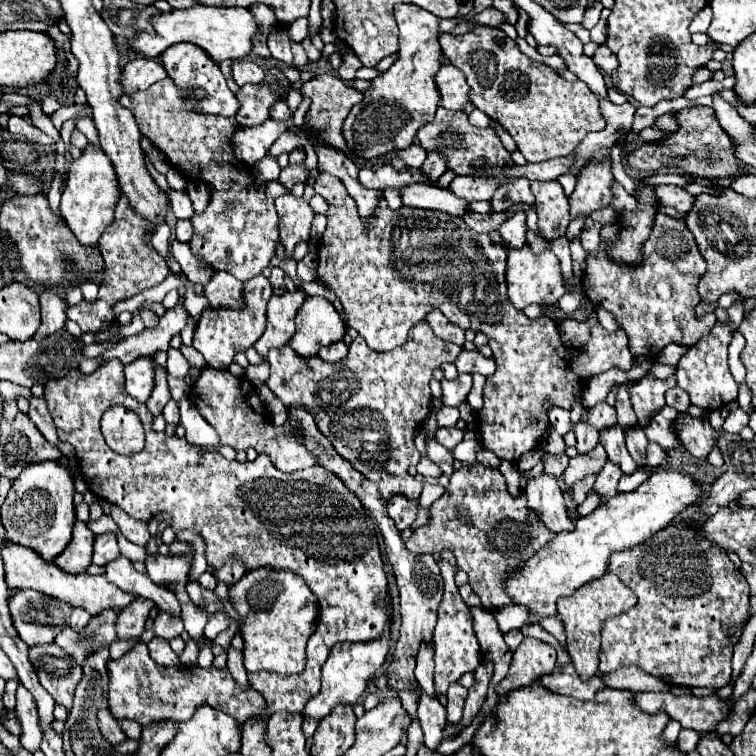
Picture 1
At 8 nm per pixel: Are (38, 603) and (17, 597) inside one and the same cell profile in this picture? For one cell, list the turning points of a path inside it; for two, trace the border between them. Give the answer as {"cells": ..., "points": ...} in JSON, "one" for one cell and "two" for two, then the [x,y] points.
{"cells":"one","points":[[27,606]]}

